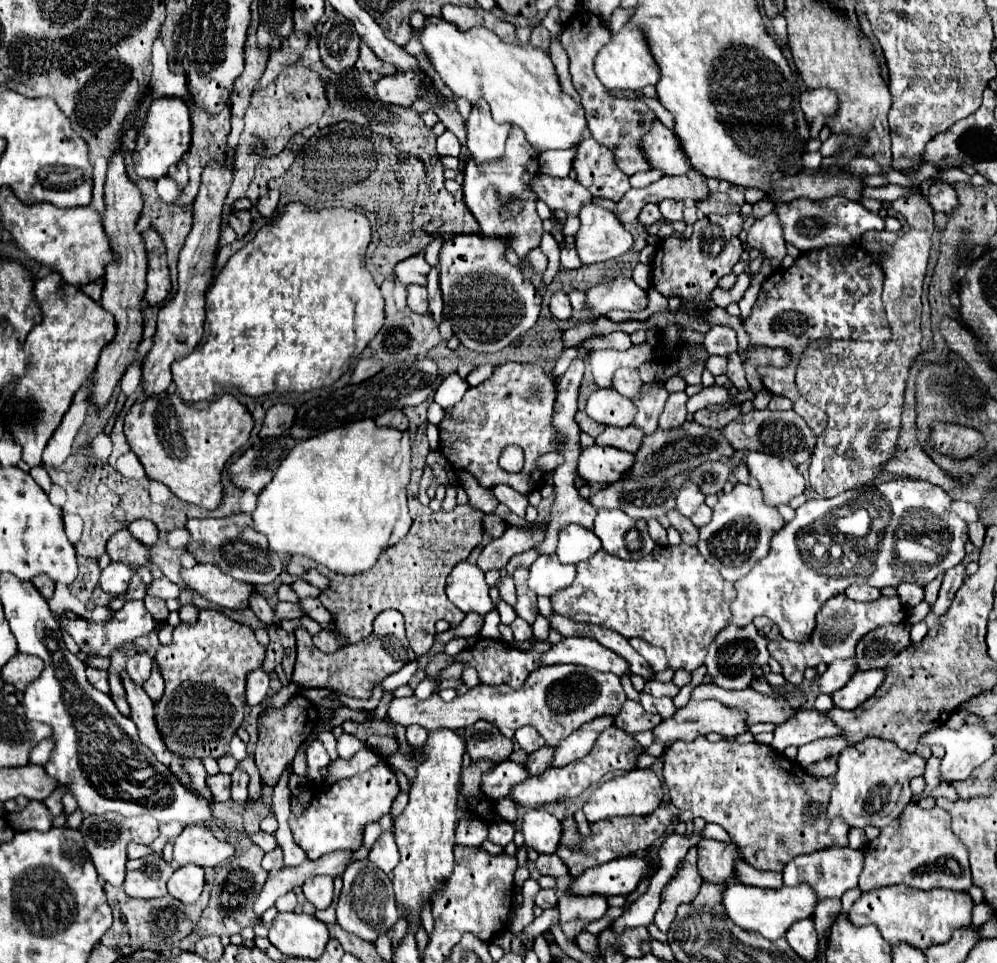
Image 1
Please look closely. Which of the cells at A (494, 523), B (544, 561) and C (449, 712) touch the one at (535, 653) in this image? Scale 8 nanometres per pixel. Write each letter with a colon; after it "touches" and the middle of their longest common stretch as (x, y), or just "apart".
A: apart
B: apart
C: touches (510, 686)

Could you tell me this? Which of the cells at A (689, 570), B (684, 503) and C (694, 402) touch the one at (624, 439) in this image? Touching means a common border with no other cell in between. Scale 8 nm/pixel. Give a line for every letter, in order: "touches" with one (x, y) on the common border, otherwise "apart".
A: apart
B: apart
C: apart

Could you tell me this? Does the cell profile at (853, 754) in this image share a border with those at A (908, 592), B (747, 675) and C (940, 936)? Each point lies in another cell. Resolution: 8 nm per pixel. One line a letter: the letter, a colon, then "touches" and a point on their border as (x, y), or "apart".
A: apart
B: apart
C: apart

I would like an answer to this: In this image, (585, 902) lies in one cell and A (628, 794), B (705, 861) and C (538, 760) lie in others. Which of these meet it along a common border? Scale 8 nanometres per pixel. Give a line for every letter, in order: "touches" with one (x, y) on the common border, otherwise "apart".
A: apart
B: apart
C: apart

